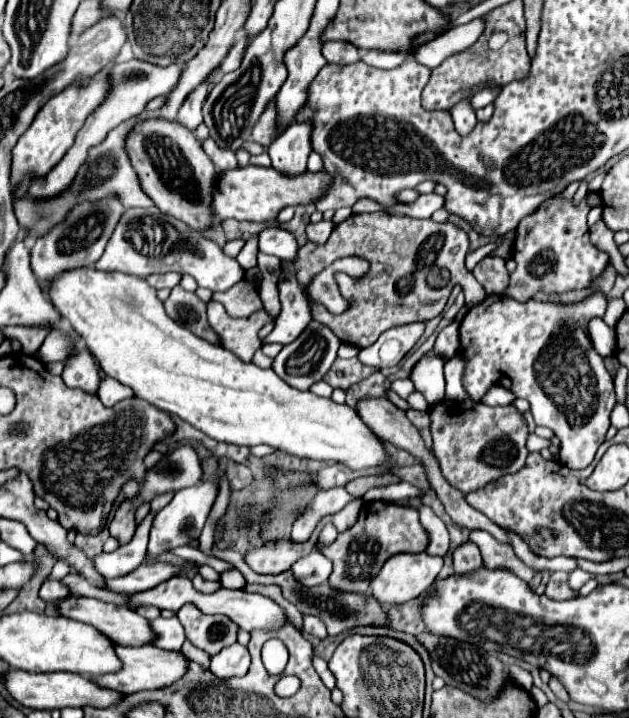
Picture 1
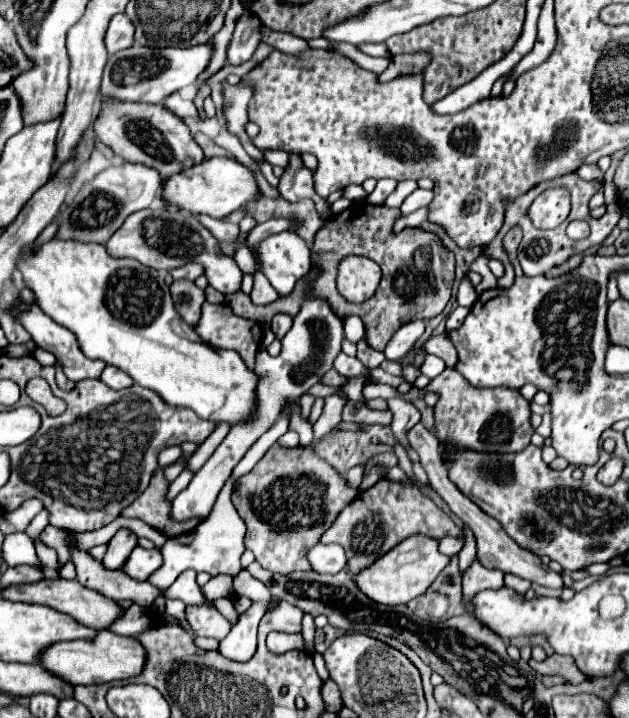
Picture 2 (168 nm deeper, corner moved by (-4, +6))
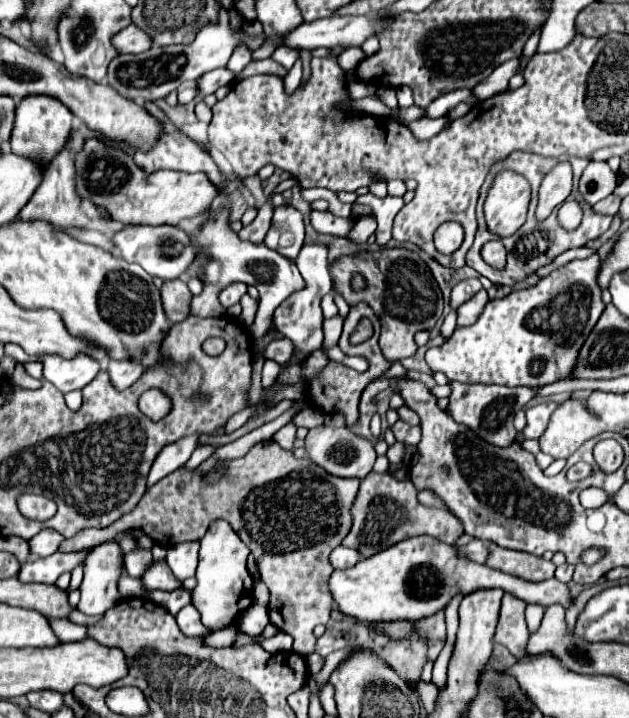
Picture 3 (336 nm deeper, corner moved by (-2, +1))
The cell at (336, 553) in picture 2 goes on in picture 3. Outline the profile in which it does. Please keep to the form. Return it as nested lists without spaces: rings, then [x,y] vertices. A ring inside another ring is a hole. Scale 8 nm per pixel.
[[[338,546],[332,550],[330,554],[330,564],[334,570],[344,570],[344,568],[350,568],[354,566],[358,560],[360,560],[360,554],[356,550],[350,550],[350,548],[344,548],[344,546]]]

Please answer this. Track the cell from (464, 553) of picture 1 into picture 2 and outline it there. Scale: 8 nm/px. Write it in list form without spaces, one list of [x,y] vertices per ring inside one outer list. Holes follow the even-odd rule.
[[[478,561],[472,563],[472,567],[464,573],[462,577],[462,595],[466,599],[468,611],[472,611],[472,599],[476,593],[486,591],[486,589],[502,589],[504,587],[504,573],[496,569],[486,569]]]

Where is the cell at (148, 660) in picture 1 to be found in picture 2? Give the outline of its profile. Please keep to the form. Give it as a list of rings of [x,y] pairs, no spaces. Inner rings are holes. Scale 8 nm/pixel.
[[[96,631],[96,635],[92,639],[62,641],[62,643],[50,645],[48,649],[44,649],[44,653],[40,655],[40,661],[36,661],[36,663],[40,663],[42,669],[60,677],[62,681],[68,681],[70,685],[94,685],[94,683],[108,683],[108,681],[128,679],[128,677],[138,675],[146,663],[146,651],[138,641],[132,641],[132,637],[120,637],[110,631]]]

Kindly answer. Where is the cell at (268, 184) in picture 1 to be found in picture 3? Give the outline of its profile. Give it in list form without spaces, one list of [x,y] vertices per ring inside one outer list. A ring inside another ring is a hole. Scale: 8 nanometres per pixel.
[[[88,140],[84,148],[76,154],[76,186],[82,198],[92,200],[96,206],[102,206],[110,212],[112,220],[122,224],[178,224],[184,218],[194,218],[200,214],[208,214],[212,210],[212,202],[222,194],[218,186],[204,172],[188,174],[188,172],[172,172],[162,170],[152,176],[144,176],[144,172],[132,162],[132,154],[124,146],[102,144],[100,140]]]

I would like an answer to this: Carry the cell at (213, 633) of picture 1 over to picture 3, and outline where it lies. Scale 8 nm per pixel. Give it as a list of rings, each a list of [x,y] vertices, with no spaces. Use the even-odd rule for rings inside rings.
[[[184,606],[178,614],[176,614],[176,622],[180,626],[180,630],[186,636],[208,636],[210,628],[206,628],[200,620],[200,614],[194,606]]]

